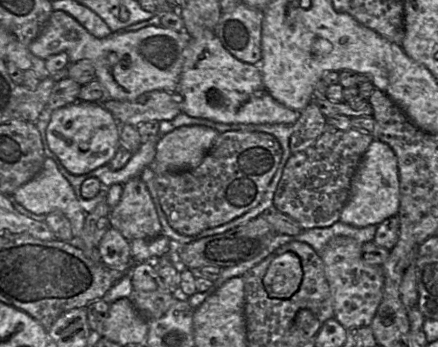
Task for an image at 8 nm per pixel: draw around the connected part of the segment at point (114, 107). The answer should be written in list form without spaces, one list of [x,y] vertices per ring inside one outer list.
[[[150,91],[135,101],[104,99],[96,102],[109,111],[120,124],[137,128],[139,124],[152,121],[169,121],[182,112],[183,96],[178,92]]]

